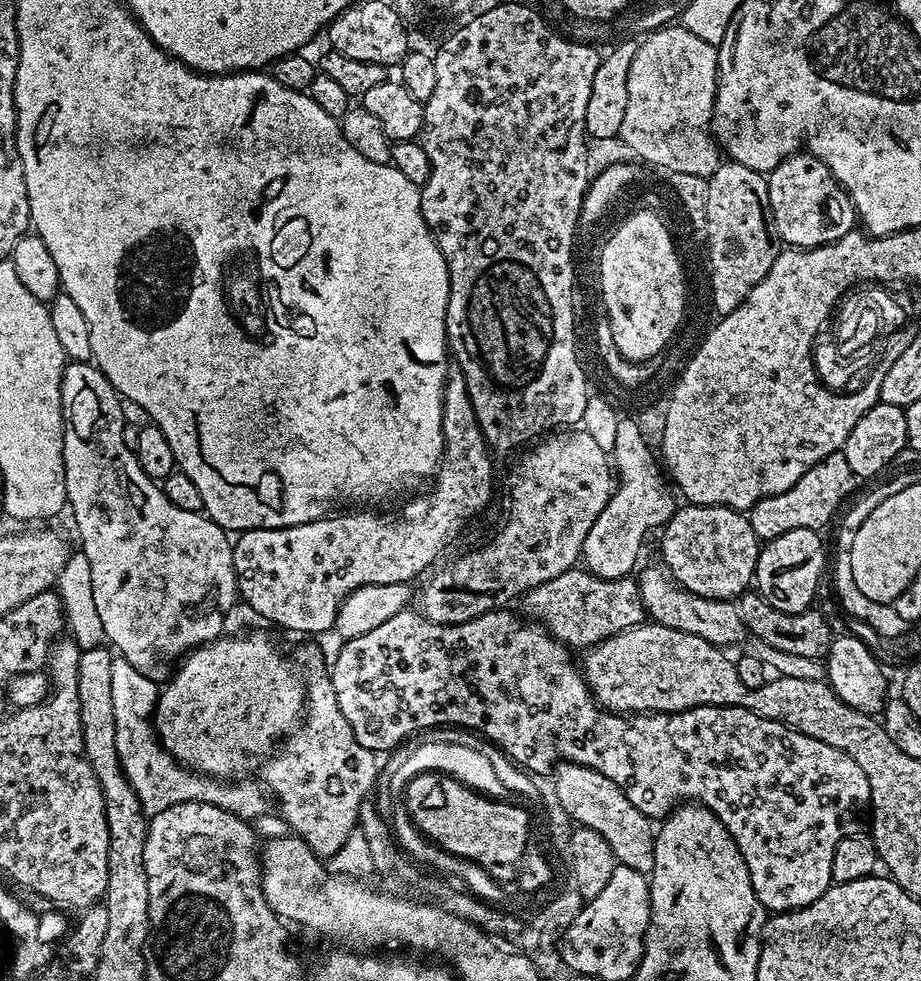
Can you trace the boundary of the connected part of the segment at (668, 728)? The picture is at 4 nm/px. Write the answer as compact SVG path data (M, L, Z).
M415 610L402 611L392 618L382 623L382 626L377 626L374 630L370 630L368 634L362 634L361 637L356 637L353 640L345 640L340 644L340 653L336 656L336 661L333 662L332 668L330 664L330 675L332 678L332 685L334 686L334 698L338 698L338 706L342 710L342 718L346 718L346 722L350 722L350 726L354 730L354 738L358 738L358 742L362 742L362 746L366 746L372 752L377 754L383 754L391 750L395 744L403 745L407 741L408 736L413 732L418 731L420 728L426 727L438 727L443 726L459 726L463 729L479 730L492 744L497 746L504 752L505 755L520 768L527 770L529 773L534 772L548 772L551 773L555 769L556 765L563 762L566 764L581 764L586 766L590 770L598 770L598 774L602 774L606 778L610 778L610 782L614 782L614 786L618 786L622 790L622 794L626 794L626 798L630 798L630 802L634 802L634 806L638 806L638 810L642 810L642 814L647 816L649 820L653 822L663 821L664 817L669 816L672 809L677 807L681 802L695 802L701 804L704 808L716 815L716 817L723 822L726 826L726 830L730 834L730 838L734 838L734 842L738 846L738 850L742 854L742 858L746 862L746 866L750 870L750 882L754 886L754 894L758 898L758 902L762 902L762 906L769 913L775 914L777 912L793 912L799 908L805 908L814 903L818 898L822 898L822 894L827 888L832 887L832 871L830 870L830 862L834 862L834 846L838 846L838 842L842 842L844 836L849 836L855 832L861 831L862 824L860 824L860 815L867 813L870 808L870 782L866 782L866 774L862 774L862 766L858 766L858 762L854 762L854 758L850 758L850 754L846 754L842 750L838 750L834 746L826 746L826 742L822 742L818 738L813 736L807 736L802 734L798 730L788 728L782 722L774 722L770 718L762 718L758 714L754 714L750 710L745 708L719 708L718 706L702 706L701 708L691 708L685 712L645 712L643 714L621 714L619 712L609 712L608 709L600 707L596 702L596 697L588 688L587 682L585 682L581 669L572 665L572 660L569 649L560 641L555 640L553 636L544 629L543 624L529 620L523 615L508 612L512 610L497 610L494 612L487 612L482 614L478 618L474 618L470 622L462 622L461 624L432 624L428 619L424 617L423 611Z

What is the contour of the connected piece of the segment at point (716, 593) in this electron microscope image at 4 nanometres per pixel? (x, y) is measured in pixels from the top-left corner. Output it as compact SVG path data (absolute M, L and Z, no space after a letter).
M685 503L664 525L660 536L660 556L667 575L690 594L698 594L707 600L730 600L744 596L756 575L756 563L760 557L762 542L754 534L747 515L734 508L713 504Z

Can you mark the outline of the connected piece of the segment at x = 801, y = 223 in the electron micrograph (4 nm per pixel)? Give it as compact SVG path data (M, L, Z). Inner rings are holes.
M793 154L784 157L784 159L778 162L778 166L774 166L772 172L767 173L768 178L768 189L770 190L770 210L772 211L772 227L774 229L775 235L779 237L785 245L791 246L793 248L817 248L818 246L826 246L827 244L832 244L838 238L842 238L848 232L853 231L857 227L858 217L856 215L856 208L852 204L852 199L849 198L847 190L838 183L834 178L834 174L828 167L826 167L818 157L811 154Z

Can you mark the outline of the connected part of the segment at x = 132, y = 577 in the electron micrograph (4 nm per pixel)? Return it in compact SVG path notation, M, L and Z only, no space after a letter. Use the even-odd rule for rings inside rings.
M65 363L60 387L60 401L64 415L64 477L68 495L67 507L70 512L72 508L72 516L76 519L76 532L80 535L81 549L79 548L79 551L83 555L84 562L90 566L90 579L94 585L94 607L98 609L98 618L102 618L105 641L115 649L120 658L125 659L130 666L136 667L139 674L157 682L164 682L171 677L177 661L194 649L203 648L205 644L211 644L213 640L218 640L225 635L224 623L228 620L227 612L235 604L238 604L236 571L232 557L233 541L230 539L229 533L218 527L204 512L178 510L178 506L174 506L174 502L170 502L170 498L166 498L163 487L157 481L149 478L142 470L142 466L138 466L135 451L128 448L124 441L126 425L119 406L120 400L121 395L117 392L116 387L105 378L95 363Z

